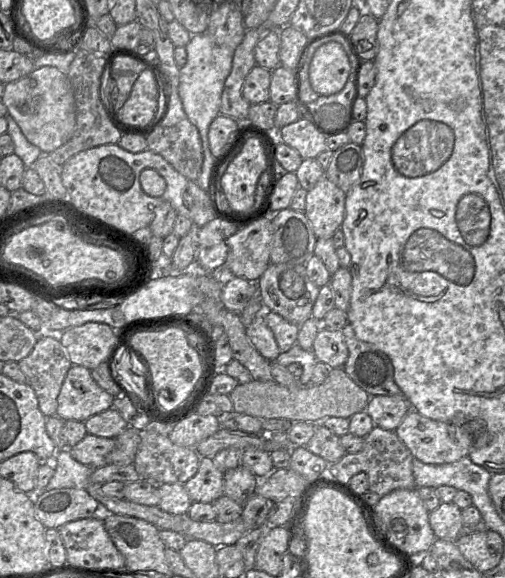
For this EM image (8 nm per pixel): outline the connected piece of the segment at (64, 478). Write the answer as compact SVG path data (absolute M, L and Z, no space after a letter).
M60 449L56 453L56 469L54 476L45 488L75 487L92 488L90 475L93 468L78 462L70 453L70 449Z

